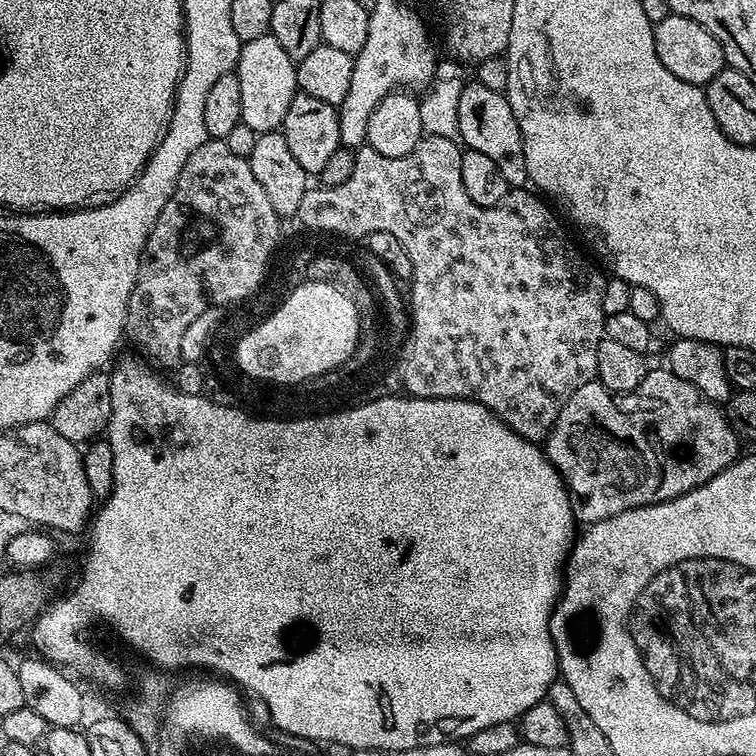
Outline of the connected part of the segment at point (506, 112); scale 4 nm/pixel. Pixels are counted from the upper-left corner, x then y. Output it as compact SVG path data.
M475 82L465 83L462 98L458 100L458 130L463 147L473 148L478 150L478 154L491 158L502 178L506 178L509 189L520 190L529 183L522 130L518 126L518 118L514 118L514 110L510 110L505 93Z

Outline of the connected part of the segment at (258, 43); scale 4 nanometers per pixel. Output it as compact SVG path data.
M273 36L243 41L240 45L240 57L235 66L235 74L242 86L242 122L250 126L257 134L275 132L286 118L286 110L290 110L290 102L297 94L296 64L278 46Z

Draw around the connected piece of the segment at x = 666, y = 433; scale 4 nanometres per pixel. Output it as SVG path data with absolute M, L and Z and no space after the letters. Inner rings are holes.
M660 366L660 368L653 367L649 370L642 378L639 386L632 392L613 394L607 392L598 382L593 382L582 386L578 390L574 390L574 394L564 403L558 418L551 430L548 431L546 455L556 468L556 471L559 472L561 478L563 478L564 487L574 497L574 511L577 521L590 525L610 518L614 514L622 514L626 510L634 510L647 504L661 504L667 500L673 500L698 486L702 486L707 480L717 476L723 468L729 468L738 459L742 452L740 443L742 443L741 437L732 429L732 424L728 421L725 409L719 403L707 400L697 388L690 386L690 382L682 382L682 378L678 378L675 374L669 372L667 367Z

